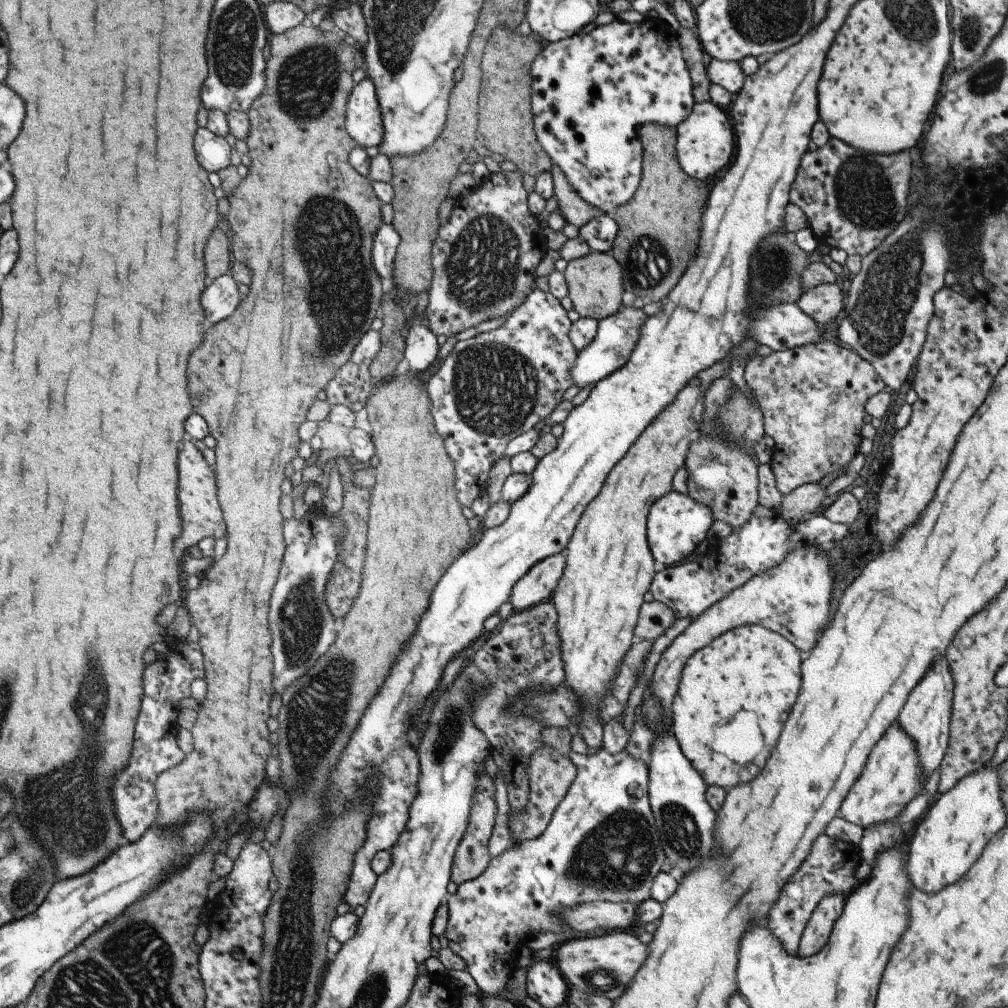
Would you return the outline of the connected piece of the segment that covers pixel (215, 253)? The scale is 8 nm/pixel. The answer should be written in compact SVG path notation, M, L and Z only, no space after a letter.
M215 228L211 232L211 236L207 238L207 244L205 244L205 272L207 272L207 278L213 280L221 274L227 274L229 264L231 264L229 242L227 242L225 234L219 228Z

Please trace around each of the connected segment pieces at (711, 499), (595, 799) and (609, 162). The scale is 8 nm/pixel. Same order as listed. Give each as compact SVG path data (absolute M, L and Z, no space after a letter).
M728 377L715 380L705 392L702 420L695 440L690 441L683 468L687 472L687 496L709 508L713 520L721 521L731 527L731 532L741 528L757 504L757 466L751 456L733 444L723 440L721 426L713 424L715 410L721 406L737 386Z
M599 748L593 756L581 755L572 750L567 752L567 758L571 760L571 764L575 766L575 778L571 782L571 786L567 788L565 796L559 801L559 804L555 807L553 814L550 818L549 824L545 827L543 834L534 839L528 841L521 841L520 843L511 843L511 846L507 847L503 852L497 856L489 859L487 868L473 878L473 880L466 880L457 885L456 892L452 895L445 896L445 902L447 905L447 924L443 936L447 939L448 947L453 954L459 956L465 962L465 971L469 973L469 976L473 978L477 988L480 990L480 995L489 995L492 997L501 996L503 990L505 990L505 984L507 984L507 978L513 972L515 967L508 966L506 961L512 960L516 956L517 950L521 948L521 944L524 946L525 936L529 936L531 932L551 932L551 933L563 933L570 931L571 928L567 924L563 924L559 920L559 912L563 908L571 908L575 904L583 904L584 902L599 902L609 901L612 903L631 903L637 906L641 904L643 900L651 898L651 883L653 877L660 872L661 864L665 860L665 854L661 850L661 844L655 822L653 822L653 814L649 806L649 800L647 798L647 783L648 783L648 769L641 760L629 756L627 751L623 749L617 754L609 754L602 748Z
M644 17L633 23L615 18L590 32L548 43L533 59L529 74L530 109L537 142L553 166L563 172L573 192L604 215L611 216L637 190L642 168L640 128L649 122L675 128L695 103L678 40L671 27L658 17Z

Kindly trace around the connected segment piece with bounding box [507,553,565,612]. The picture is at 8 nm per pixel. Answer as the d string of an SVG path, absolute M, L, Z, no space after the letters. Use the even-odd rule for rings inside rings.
M561 553L543 558L513 584L507 598L512 609L521 612L541 603L541 600L549 600L565 568L563 556Z

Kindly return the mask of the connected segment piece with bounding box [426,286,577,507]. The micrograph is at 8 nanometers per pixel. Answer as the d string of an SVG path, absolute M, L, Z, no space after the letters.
M534 286L527 293L527 298L509 314L509 318L499 328L457 341L437 372L426 381L429 414L435 432L441 436L445 452L451 458L455 470L453 488L459 504L471 506L475 498L486 492L487 472L501 458L509 440L533 429L541 418L549 416L553 408L563 400L563 392L573 384L569 378L569 368L577 356L568 337L570 326L569 318L559 301L551 293Z

